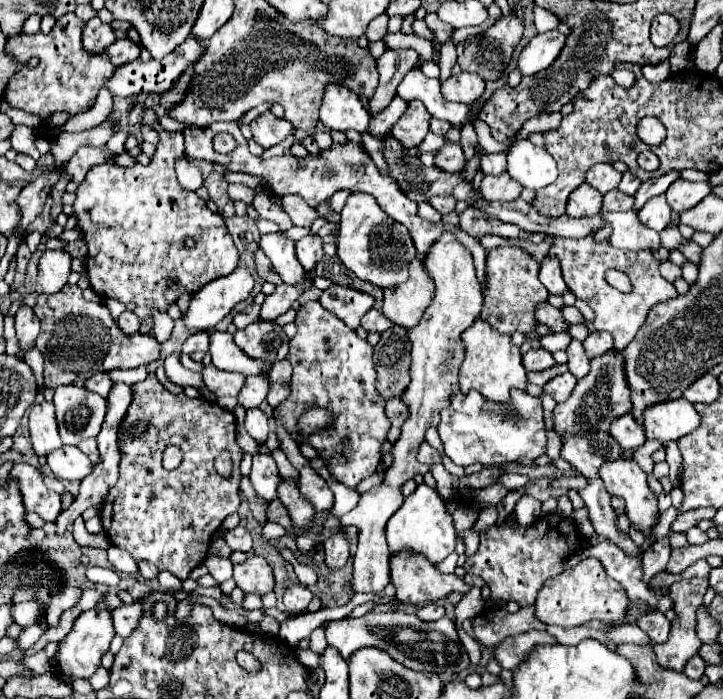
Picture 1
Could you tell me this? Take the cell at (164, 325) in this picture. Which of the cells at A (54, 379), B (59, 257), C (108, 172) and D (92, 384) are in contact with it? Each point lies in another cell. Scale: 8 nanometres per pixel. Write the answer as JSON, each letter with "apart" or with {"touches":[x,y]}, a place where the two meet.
{"A":{"touches":[154,337]},"B":"apart","C":{"touches":[152,307]},"D":"apart"}

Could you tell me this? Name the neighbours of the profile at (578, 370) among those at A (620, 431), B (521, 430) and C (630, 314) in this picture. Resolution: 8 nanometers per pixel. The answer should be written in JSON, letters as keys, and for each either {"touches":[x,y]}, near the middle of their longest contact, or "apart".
{"A":"apart","B":"apart","C":"apart"}

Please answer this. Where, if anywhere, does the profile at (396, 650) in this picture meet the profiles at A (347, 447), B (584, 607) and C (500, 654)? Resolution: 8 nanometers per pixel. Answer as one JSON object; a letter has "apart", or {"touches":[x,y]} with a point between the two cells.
{"A":"apart","B":"apart","C":"apart"}

